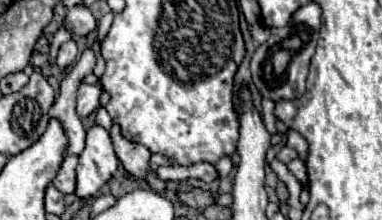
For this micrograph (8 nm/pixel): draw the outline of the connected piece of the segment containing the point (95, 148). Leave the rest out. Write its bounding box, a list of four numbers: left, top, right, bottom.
[76,127,118,199]

